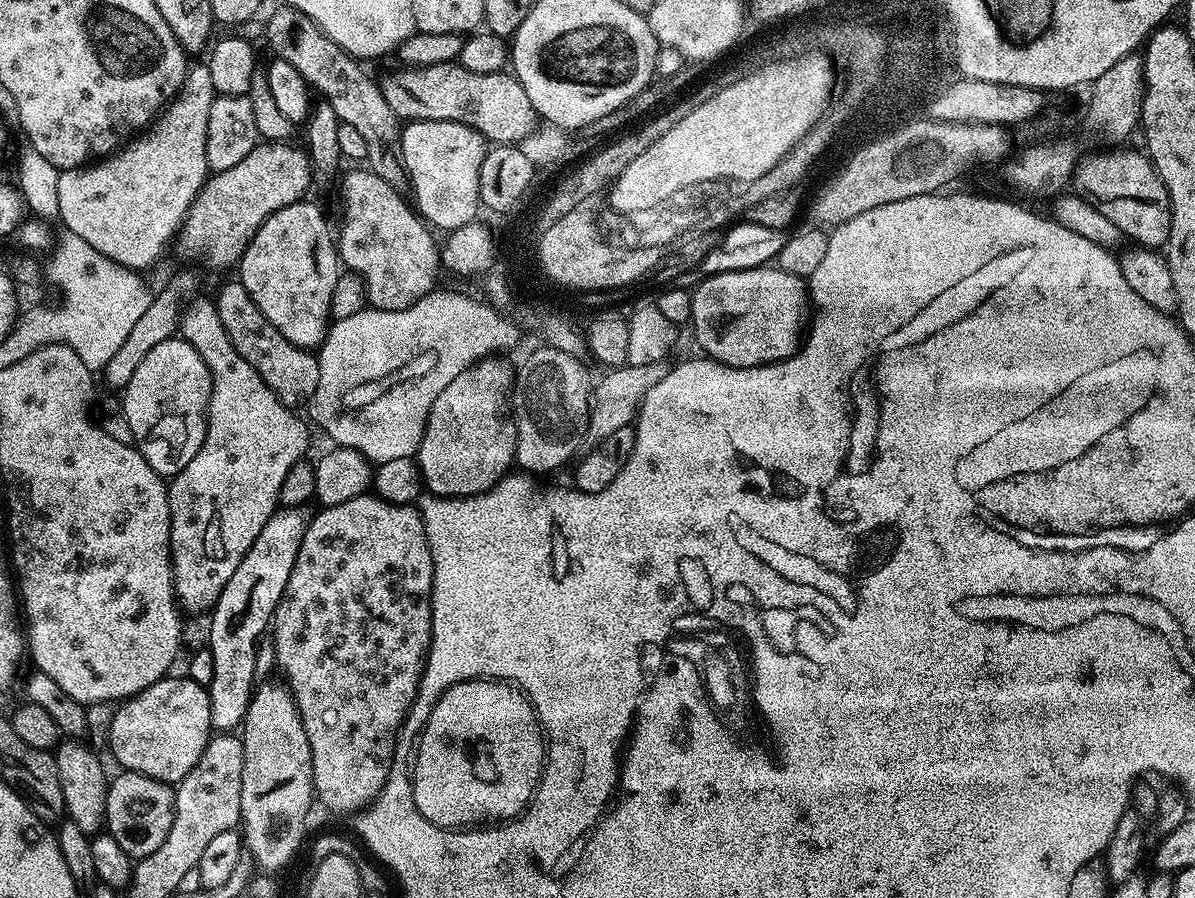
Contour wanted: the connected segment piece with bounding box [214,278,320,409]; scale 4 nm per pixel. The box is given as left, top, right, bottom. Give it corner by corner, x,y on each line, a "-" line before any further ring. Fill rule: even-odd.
232,278
229,284
222,285
220,293
215,293
214,299
218,318
222,318
222,326
226,326
226,334
234,350
238,350
238,354
242,354
242,358
246,358
246,362
254,366
254,370
258,372
262,382
270,386
272,393
291,409
295,409
296,404
303,400
304,403
311,401
318,386
319,359
311,351
296,348
286,338
282,338
282,334
278,334
274,326
270,326
262,310
254,306
250,294
246,294
246,286
242,286
239,279

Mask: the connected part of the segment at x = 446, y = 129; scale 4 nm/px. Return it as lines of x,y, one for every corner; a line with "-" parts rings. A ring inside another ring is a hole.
413,120
403,125
400,134
400,149
404,159
404,168
408,172
408,184
416,195
414,204
419,215
433,229
451,230
477,219
479,212
476,211
481,211
482,208
478,190
478,174
482,170
482,162
486,158
489,147
489,141
485,140
482,134
478,134
478,130
470,126
462,126
453,120

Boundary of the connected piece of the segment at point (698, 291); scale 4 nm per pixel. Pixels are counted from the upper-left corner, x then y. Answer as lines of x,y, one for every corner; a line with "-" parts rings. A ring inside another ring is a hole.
761,266
757,268
742,269
740,271
730,271
718,273
716,276
705,276
699,281
692,293
692,319
690,329
696,335
696,340
700,343
700,348
705,357
716,360
719,364
725,364
731,368
757,368
763,364
777,364
780,360
789,360
795,352
802,347
802,337
806,332
806,319
804,315
810,312
810,292
805,281
794,274
786,274
779,266

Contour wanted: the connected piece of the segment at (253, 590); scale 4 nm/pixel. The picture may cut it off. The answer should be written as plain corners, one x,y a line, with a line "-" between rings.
281,507
269,518
266,526
262,526
262,534
258,534
250,550
246,550
246,558
238,562
238,570
234,570
230,582
226,582
216,607
211,609
212,625
208,628
206,647
214,658
214,678
206,687
213,729
236,730
244,723
257,683
256,639
269,631
286,582
290,582
298,546
302,546
302,538
308,529
309,517
302,513
300,508

